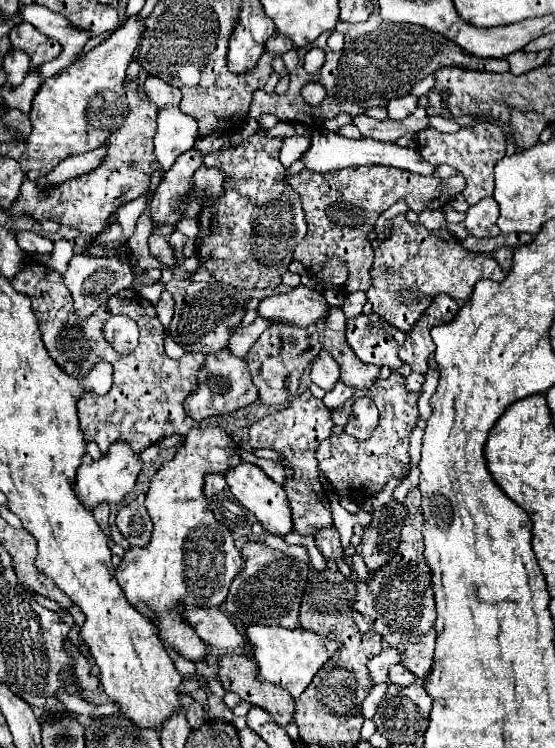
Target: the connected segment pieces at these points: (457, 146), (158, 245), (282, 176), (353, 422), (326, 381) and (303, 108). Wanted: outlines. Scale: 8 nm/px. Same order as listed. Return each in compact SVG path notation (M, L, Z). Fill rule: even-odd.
M477 123L477 125L467 125L457 133L441 133L429 127L425 129L425 133L417 133L417 145L419 145L421 157L431 165L447 163L463 173L466 181L463 197L469 205L475 205L479 199L489 197L493 193L495 189L493 167L497 165L499 159L505 157L505 135L497 125Z
M153 233L153 235L149 237L149 247L151 247L151 253L153 253L161 263L168 267L174 267L176 265L173 252L170 246L167 245L167 241L163 239L163 235Z
M257 129L251 137L241 141L239 145L221 149L217 153L209 153L203 159L205 167L221 169L225 175L225 192L217 201L206 201L199 213L199 235L195 247L199 249L199 265L211 273L213 279L229 283L229 279L241 281L242 289L265 289L277 287L281 283L281 275L287 271L293 261L295 245L305 237L307 225L303 219L303 207L299 193L287 183L287 169L281 165L279 153L283 145L281 137L267 137L265 129Z
M364 396L354 402L351 417L344 427L344 432L358 440L367 441L377 427L378 421L379 411L376 405L369 397Z
M321 351L319 357L311 363L309 377L311 377L311 381L315 385L319 385L321 389L329 391L329 389L333 389L333 385L339 379L339 365L327 351Z
M371 13L371 17L361 25L345 25L343 21L339 21L337 31L345 33L345 47L339 53L333 53L327 47L329 33L323 33L317 41L313 41L315 47L323 47L327 53L327 61L319 69L319 73L309 75L303 69L303 63L299 63L289 75L291 77L289 91L281 97L267 95L265 91L257 91L253 95L247 117L259 121L263 113L273 113L281 121L303 123L303 125L309 125L311 129L321 129L323 119L333 119L339 113L363 115L365 109L369 107L387 107L391 99L407 95L417 81L425 79L433 71L443 69L443 67L465 67L471 71L489 71L489 73L505 73L509 69L507 59L473 57L439 33L433 33L429 29L415 27L415 25L389 23L389 21L383 21L379 13ZM307 83L321 83L327 91L325 99L317 107L311 107L309 103L305 103L301 95L301 89Z

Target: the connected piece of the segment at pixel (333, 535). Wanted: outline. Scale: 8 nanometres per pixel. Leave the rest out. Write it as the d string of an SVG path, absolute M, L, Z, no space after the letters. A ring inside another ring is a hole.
M323 527L315 533L315 545L321 551L325 559L337 559L343 557L343 547L339 539L339 531L335 527Z

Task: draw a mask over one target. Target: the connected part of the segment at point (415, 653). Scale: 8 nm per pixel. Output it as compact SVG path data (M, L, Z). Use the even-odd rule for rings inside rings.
M418 487L411 488L403 505L415 506L415 519L405 523L397 553L381 569L371 571L367 581L357 581L357 595L353 603L353 619L361 633L377 633L389 647L401 653L401 665L405 665L415 677L427 679L433 665L435 649L435 595L431 583L431 569L425 559L423 545L423 515L419 511L422 495Z

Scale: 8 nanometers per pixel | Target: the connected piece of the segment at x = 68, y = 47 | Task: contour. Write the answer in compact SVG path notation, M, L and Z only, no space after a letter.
M21 5L21 17L23 17L23 21L35 25L35 29L45 33L47 37L57 39L61 45L59 57L55 57L53 61L39 67L41 79L53 77L55 73L67 69L77 59L77 55L83 51L85 43L91 39L89 31L75 27L61 13L55 13L41 5L27 5L27 7Z

